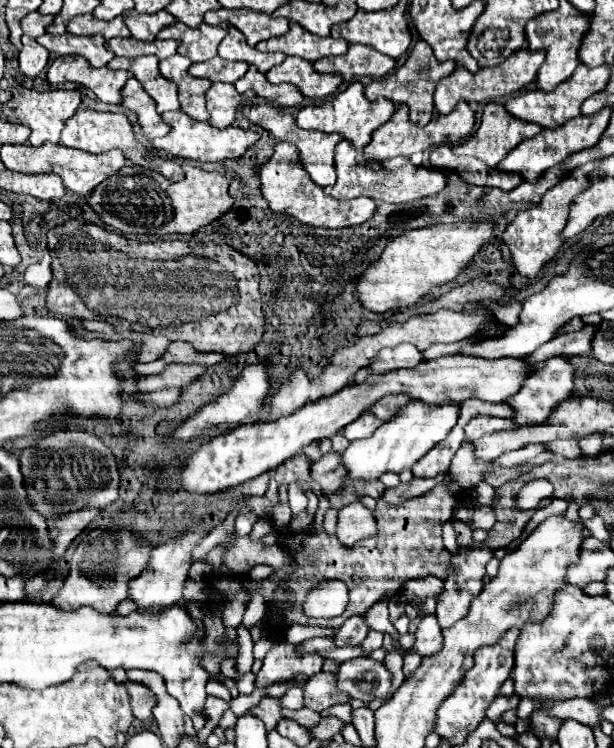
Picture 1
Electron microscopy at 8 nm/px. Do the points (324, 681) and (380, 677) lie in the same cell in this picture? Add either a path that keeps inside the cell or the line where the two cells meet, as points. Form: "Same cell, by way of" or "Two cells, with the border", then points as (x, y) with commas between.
Two cells, with the border (334, 674), (336, 676), (336, 685), (339, 689), (339, 692), (348, 694), (350, 696), (350, 699)

